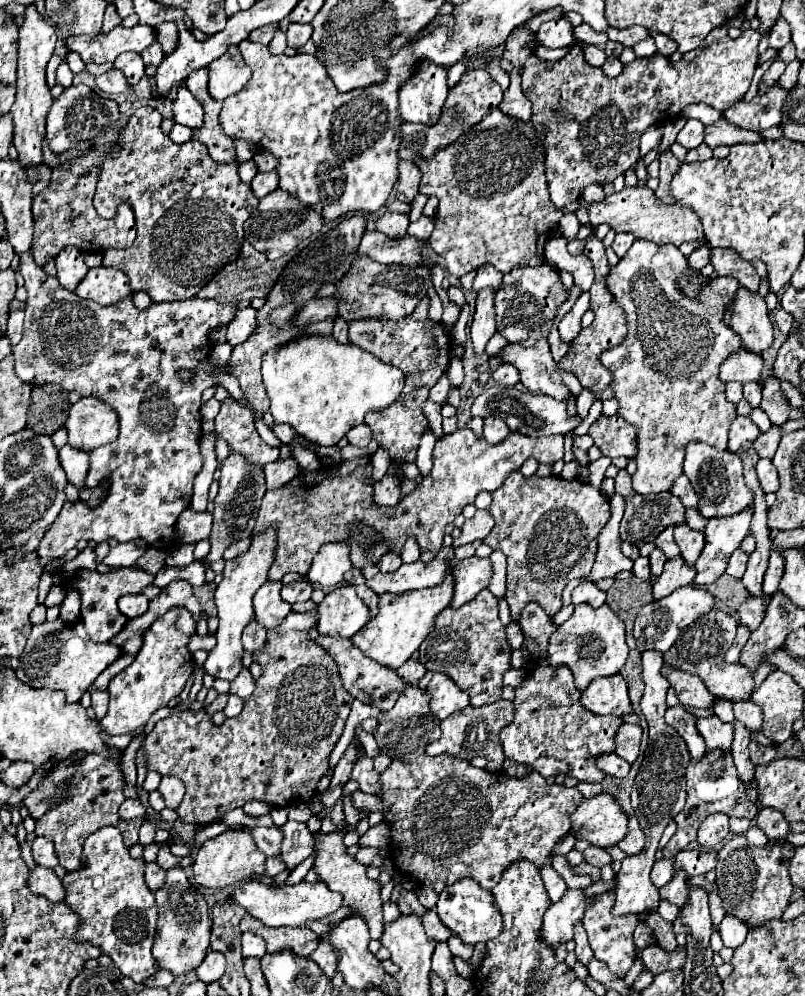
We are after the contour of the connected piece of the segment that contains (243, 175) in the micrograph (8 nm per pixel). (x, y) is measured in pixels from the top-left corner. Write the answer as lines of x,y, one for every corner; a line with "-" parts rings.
250,159
250,161
246,161
246,163
240,163
240,179
244,181
244,183
250,183
252,179
254,179
254,175
258,173
258,167
256,167
256,163

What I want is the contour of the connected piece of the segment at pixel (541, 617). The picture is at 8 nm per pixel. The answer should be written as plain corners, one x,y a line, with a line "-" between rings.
528,603
522,611
520,629
526,637
532,637
540,645
538,659
530,661
528,675
522,687
516,689
514,699
514,721
502,729
500,741
508,759
530,765
542,777
552,775
570,775
586,783
602,783
604,773
594,765
594,759
606,753
614,753
614,737
622,725
620,717
614,715
594,715
588,709
582,709
580,691
574,687
574,677
570,669
560,667
552,669
546,661
548,637
556,631
556,625
536,603

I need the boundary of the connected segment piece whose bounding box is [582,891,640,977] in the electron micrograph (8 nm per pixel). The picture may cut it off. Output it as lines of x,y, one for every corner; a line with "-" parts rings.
614,891
594,895
590,907
584,913
582,923
584,923
586,931
588,931
588,939
590,939
590,947
594,951
594,957
604,961
614,975
624,977
628,973
628,969
634,965
634,961
636,961
636,953
634,953
636,947
632,947
632,933
634,933
640,920
638,915
635,914
614,917
612,907
614,907

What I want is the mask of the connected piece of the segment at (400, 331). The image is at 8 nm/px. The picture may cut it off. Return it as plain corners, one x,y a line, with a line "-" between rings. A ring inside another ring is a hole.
424,297
412,315
400,321
380,321
380,319
364,319
350,323
350,343
362,347
364,351
376,355
384,363
390,363
404,371
406,385
402,395
388,405
386,409
375,415
375,410
366,414
366,425
372,429
372,437
378,447
386,449
392,459
414,461
420,445
420,437
428,429
428,419
422,411
424,401
428,399
430,389
436,381
446,373
450,355
452,355
452,337
444,329
442,323
432,323
428,319
428,297

